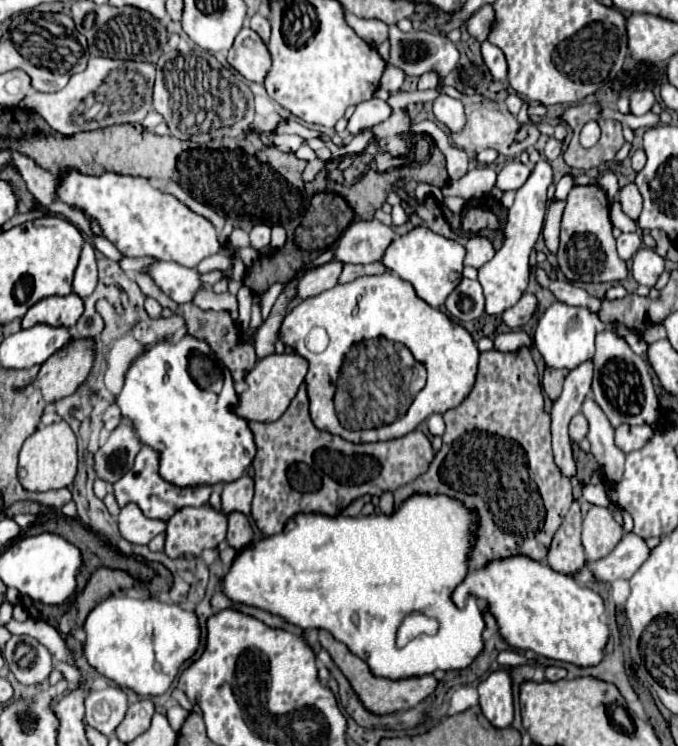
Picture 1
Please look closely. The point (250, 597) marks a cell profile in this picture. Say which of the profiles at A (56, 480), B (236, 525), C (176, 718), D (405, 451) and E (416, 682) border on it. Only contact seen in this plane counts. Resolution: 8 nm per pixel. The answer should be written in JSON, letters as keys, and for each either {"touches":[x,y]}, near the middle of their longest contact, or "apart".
{"A":"apart","B":{"touches":[244,547]},"C":"apart","D":{"touches":[303,513]},"E":{"touches":[367,662]}}

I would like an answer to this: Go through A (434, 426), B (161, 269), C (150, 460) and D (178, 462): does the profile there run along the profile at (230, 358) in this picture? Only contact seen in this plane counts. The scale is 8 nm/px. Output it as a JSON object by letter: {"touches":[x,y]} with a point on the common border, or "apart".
{"A":"apart","B":{"touches":[163,291]},"C":"apart","D":{"touches":[200,339]}}

